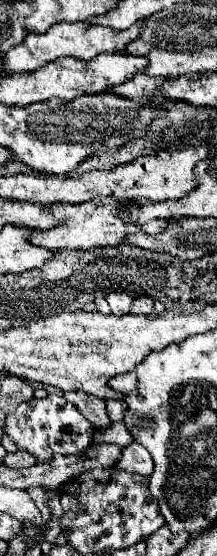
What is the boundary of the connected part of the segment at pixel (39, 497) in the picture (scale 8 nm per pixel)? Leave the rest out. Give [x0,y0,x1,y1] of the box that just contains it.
[28,487,50,527]

